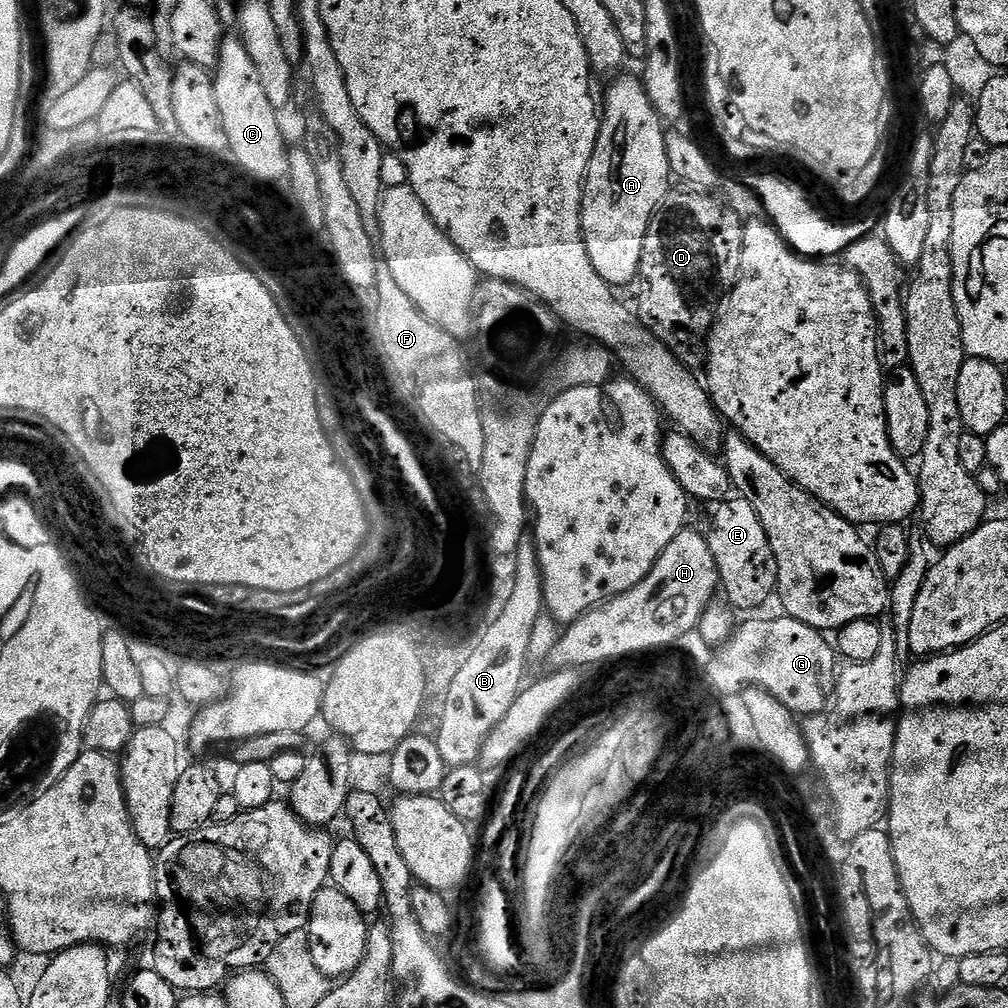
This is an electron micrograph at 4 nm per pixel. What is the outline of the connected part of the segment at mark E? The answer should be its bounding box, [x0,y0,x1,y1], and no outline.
[706,498,778,614]

